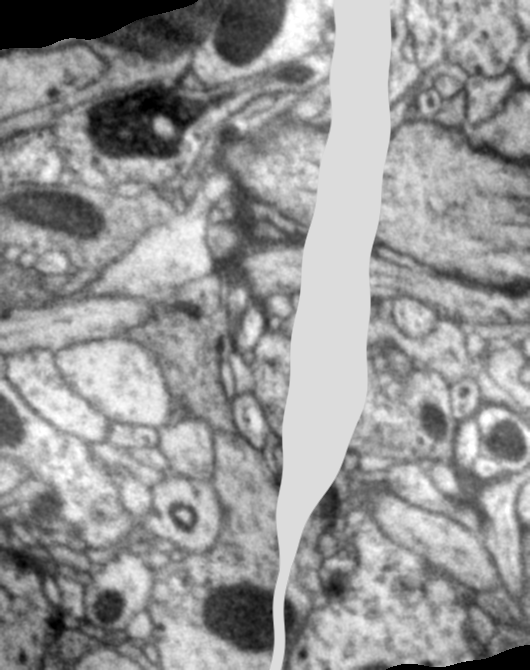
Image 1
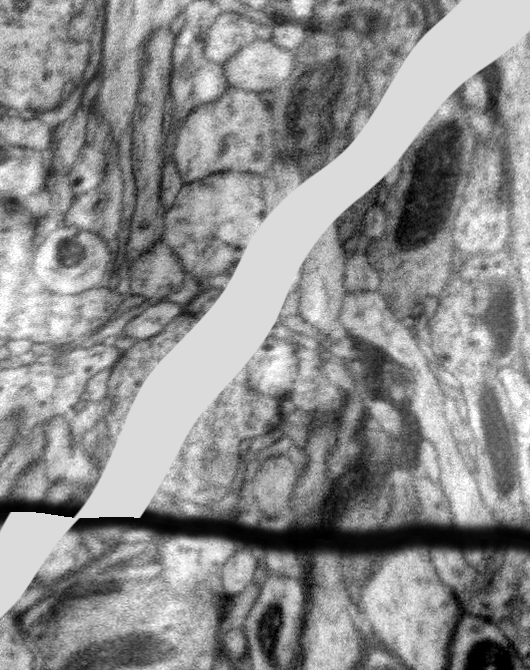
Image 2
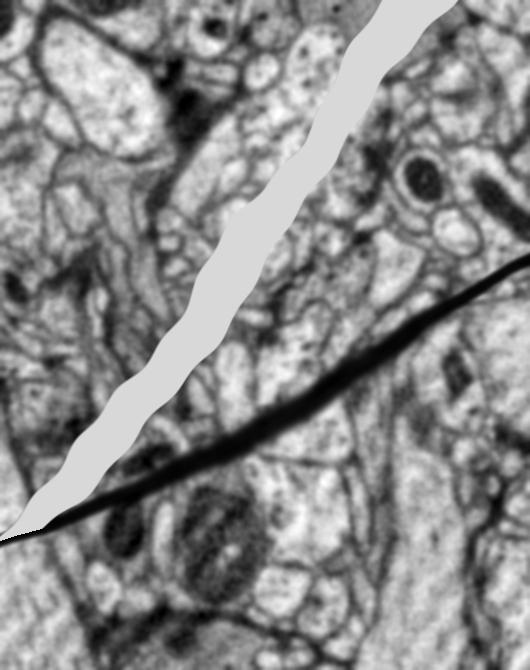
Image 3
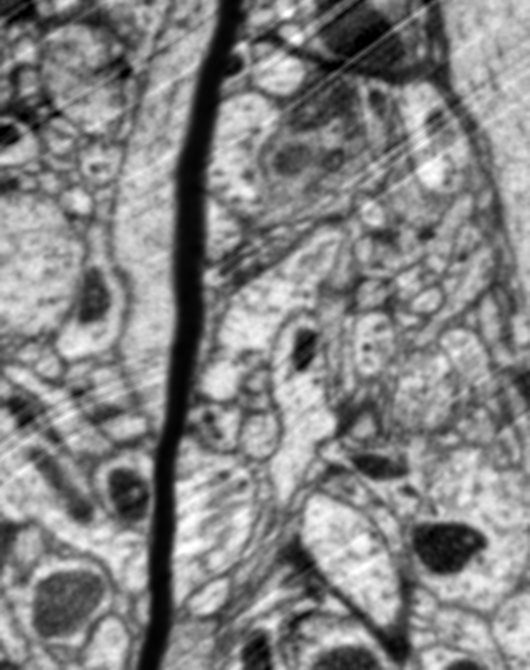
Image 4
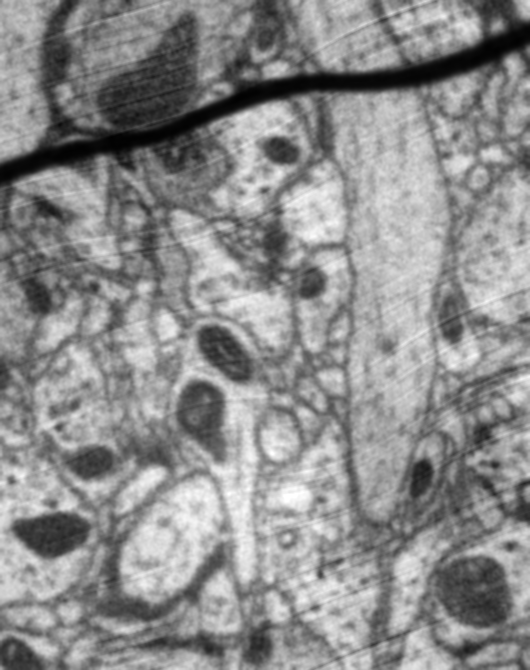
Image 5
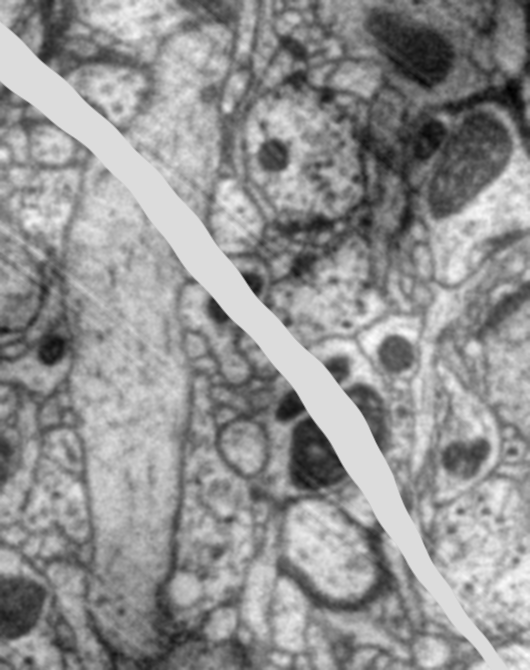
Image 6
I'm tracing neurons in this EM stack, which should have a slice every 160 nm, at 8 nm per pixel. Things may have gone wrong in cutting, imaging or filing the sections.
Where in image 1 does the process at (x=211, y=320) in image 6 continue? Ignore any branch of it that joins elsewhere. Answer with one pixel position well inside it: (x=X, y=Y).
(x=190, y=445)

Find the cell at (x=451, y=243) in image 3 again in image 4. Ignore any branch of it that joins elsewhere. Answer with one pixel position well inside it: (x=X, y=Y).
(x=80, y=436)

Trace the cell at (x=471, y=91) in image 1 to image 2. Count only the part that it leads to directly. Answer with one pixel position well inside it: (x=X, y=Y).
(x=447, y=557)

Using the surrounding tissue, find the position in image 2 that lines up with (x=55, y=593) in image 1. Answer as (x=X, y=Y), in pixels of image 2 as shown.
(x=35, y=106)

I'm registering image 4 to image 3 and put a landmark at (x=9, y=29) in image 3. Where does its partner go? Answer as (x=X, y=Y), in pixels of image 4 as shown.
(x=443, y=668)

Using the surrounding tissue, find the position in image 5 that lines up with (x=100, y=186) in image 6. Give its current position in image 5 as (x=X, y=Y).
(x=414, y=152)

